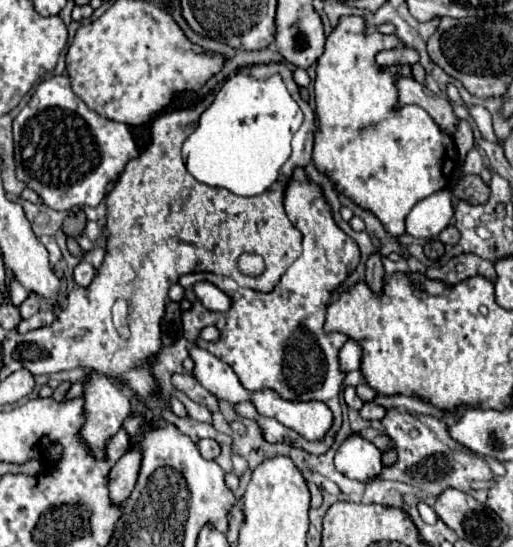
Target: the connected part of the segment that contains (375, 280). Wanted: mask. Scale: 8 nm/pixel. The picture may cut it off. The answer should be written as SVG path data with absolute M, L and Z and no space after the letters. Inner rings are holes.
M373 254L369 260L367 260L367 278L365 278L367 286L375 292L375 294L381 294L383 292L383 286L385 286L385 272L383 272L383 264L381 264L381 258L377 254Z

